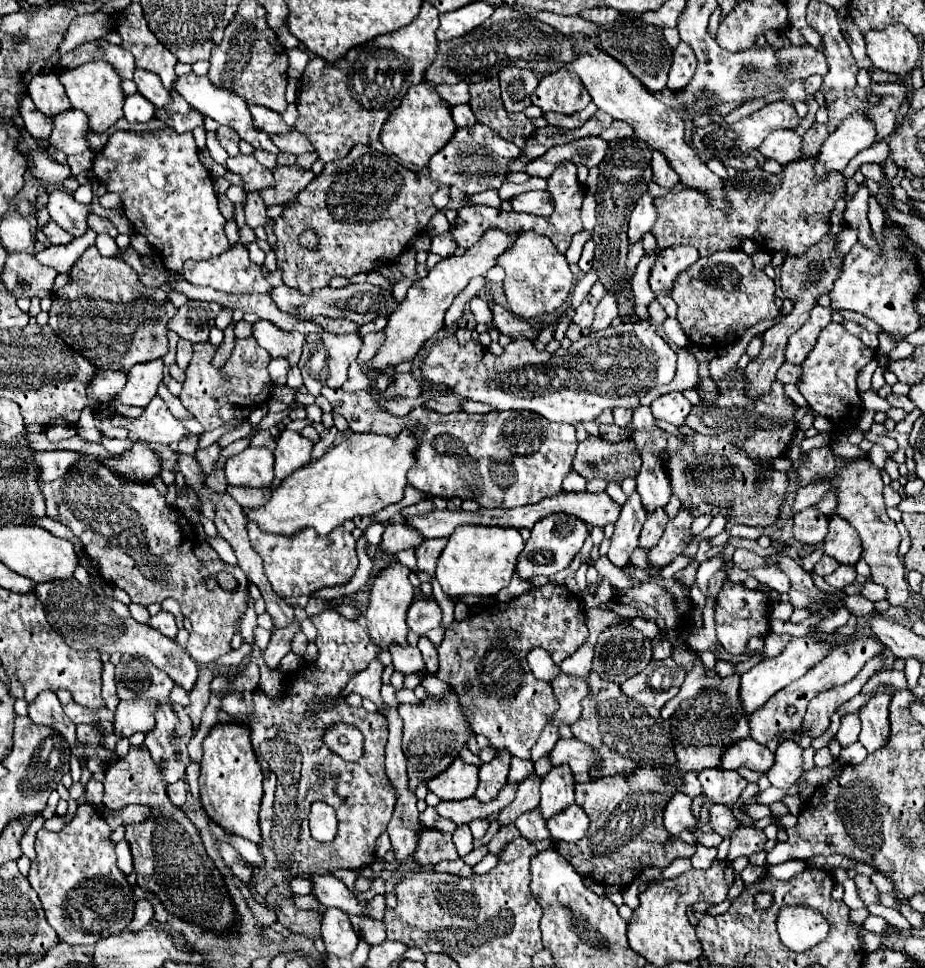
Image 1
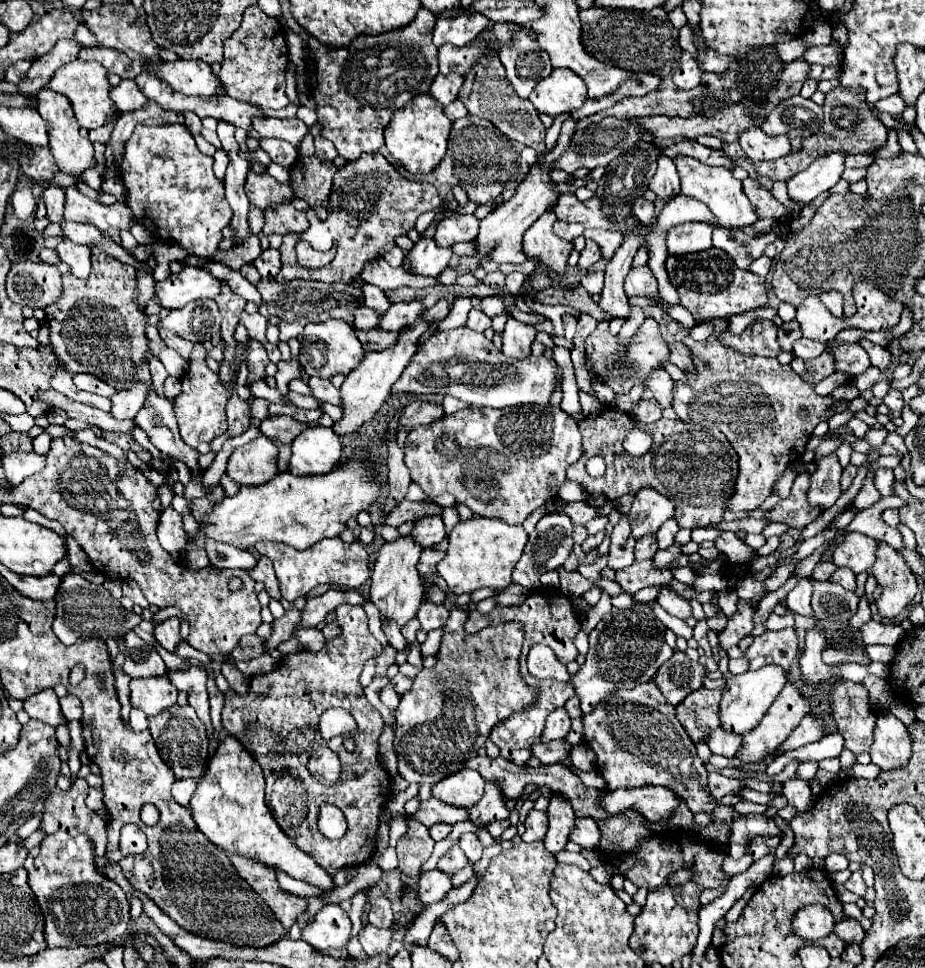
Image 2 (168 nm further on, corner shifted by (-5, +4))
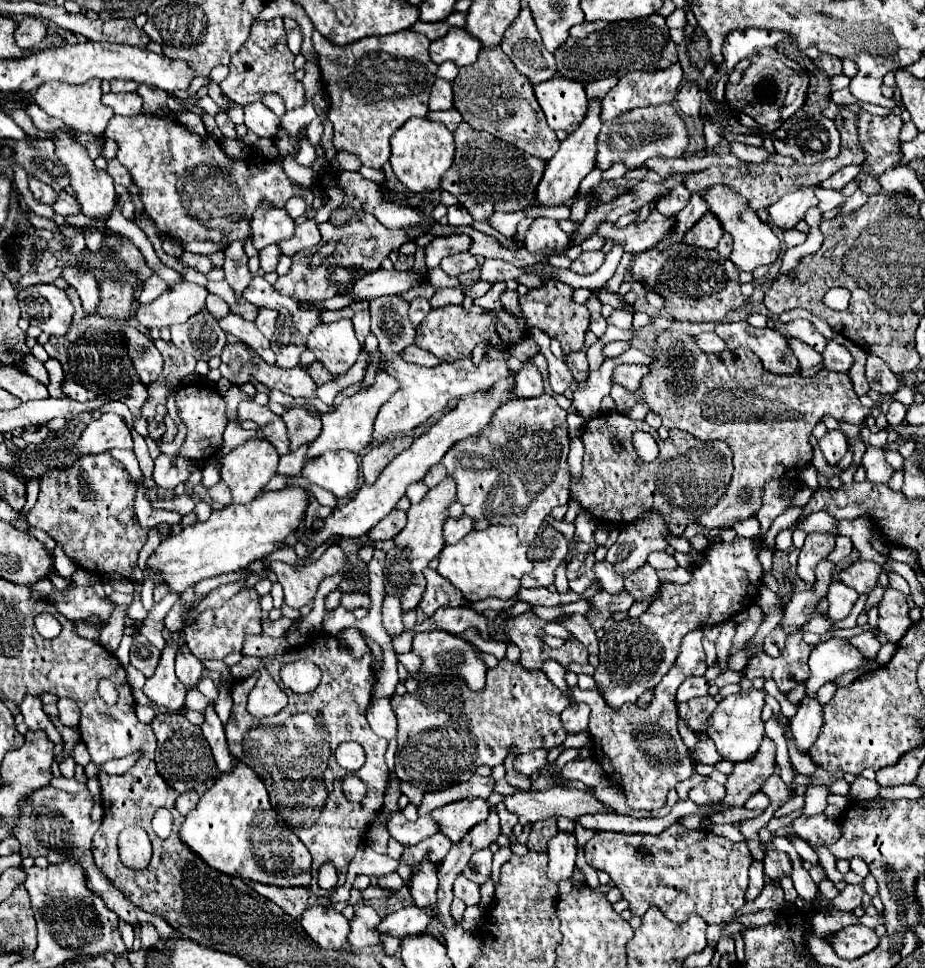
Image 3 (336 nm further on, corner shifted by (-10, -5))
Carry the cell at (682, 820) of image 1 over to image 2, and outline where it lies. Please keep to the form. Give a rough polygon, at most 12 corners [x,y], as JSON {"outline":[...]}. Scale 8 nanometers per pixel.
{"outline":[[666,787],[602,791],[610,815],[628,809],[666,819],[678,799]]}

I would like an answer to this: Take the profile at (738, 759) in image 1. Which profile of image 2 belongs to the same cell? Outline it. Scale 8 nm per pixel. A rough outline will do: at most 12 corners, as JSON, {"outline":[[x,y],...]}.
{"outline":[[722,729],[708,733],[706,745],[712,753],[734,757],[740,735]]}

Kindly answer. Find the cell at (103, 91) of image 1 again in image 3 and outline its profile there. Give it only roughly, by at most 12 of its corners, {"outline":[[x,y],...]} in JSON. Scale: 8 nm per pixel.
{"outline":[[101,80],[47,82],[33,100],[77,134],[101,136],[113,110]]}

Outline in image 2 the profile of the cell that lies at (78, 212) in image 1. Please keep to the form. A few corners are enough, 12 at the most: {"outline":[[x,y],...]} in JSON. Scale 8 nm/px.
{"outline":[[48,185],[42,193],[50,221],[62,221],[64,189]]}

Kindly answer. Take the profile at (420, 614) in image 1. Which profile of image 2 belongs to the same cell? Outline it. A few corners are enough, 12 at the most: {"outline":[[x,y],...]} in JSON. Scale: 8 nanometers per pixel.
{"outline":[[422,601],[416,617],[422,629],[444,627],[450,609]]}

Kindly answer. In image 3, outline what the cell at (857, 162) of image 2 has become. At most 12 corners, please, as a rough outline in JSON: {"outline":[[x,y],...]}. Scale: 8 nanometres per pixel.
{"outline":[[847,166],[829,176],[821,186],[841,190],[861,166]]}

